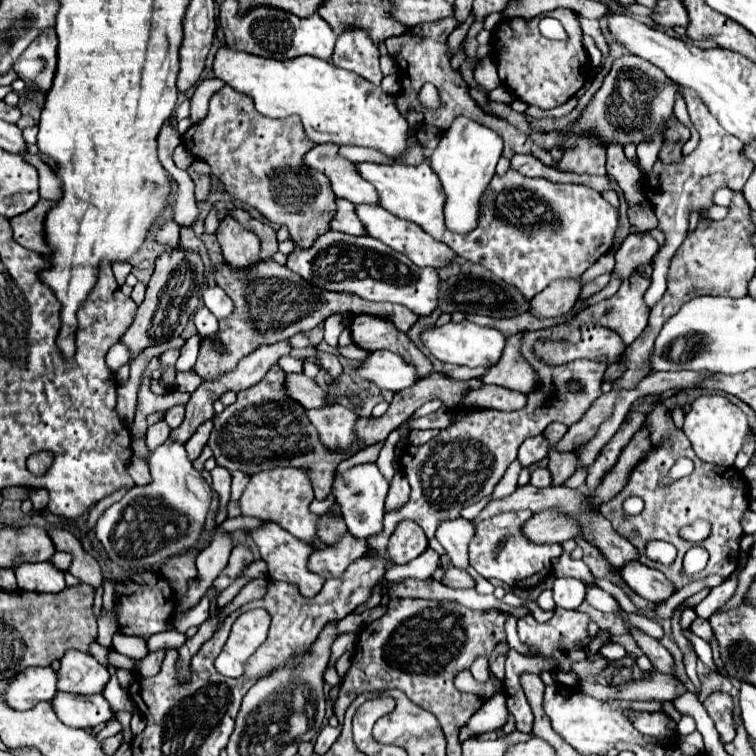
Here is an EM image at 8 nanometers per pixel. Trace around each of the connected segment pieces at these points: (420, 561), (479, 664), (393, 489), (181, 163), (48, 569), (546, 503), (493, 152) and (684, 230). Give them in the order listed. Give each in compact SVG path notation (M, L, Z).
M426 548L426 552L422 552L422 556L414 558L410 564L388 568L388 572L386 572L384 578L388 582L398 582L398 580L404 580L404 578L424 580L424 578L430 578L436 572L438 560L440 560L438 552L434 552L432 548Z
M484 656L478 658L478 660L472 664L470 672L472 672L474 680L478 680L478 682L486 682L486 680L488 680L488 658L484 658Z
M396 472L394 480L390 482L390 492L386 498L386 512L394 512L394 510L402 508L402 504L406 504L408 498L410 498L408 480L402 476L402 472Z
M180 144L176 150L174 150L174 162L176 162L176 166L178 168L182 168L182 170L188 170L188 166L190 166L190 162L194 160L194 156L190 154L190 152L186 152L186 148Z
M50 562L40 564L22 564L16 570L18 588L34 592L60 592L66 588L64 572L54 568Z
M526 484L526 486L518 486L514 494L506 496L506 498L500 498L500 500L492 500L480 514L478 518L474 520L474 524L482 522L484 518L490 518L490 516L496 516L496 514L502 514L502 512L518 512L518 510L532 510L532 512L544 512L544 510L550 510L550 508L558 508L560 512L564 512L566 516L570 516L572 520L578 522L578 526L582 528L582 538L596 546L612 566L622 566L624 562L628 560L636 560L638 558L638 552L636 548L622 536L618 536L612 528L612 524L596 510L592 508L592 504L588 502L588 496L582 492L582 490L574 490L574 488L568 488L568 486L556 486L556 488L536 488L532 484Z
M464 116L456 118L448 132L440 138L436 146L430 166L440 178L442 192L444 192L444 218L446 228L456 234L468 234L478 226L480 216L480 200L482 192L488 188L490 180L494 178L494 168L502 156L502 138L492 132L490 128L468 120Z
M682 90L682 96L688 106L690 120L694 128L700 134L700 144L696 150L680 164L670 164L664 166L660 162L654 164L654 170L644 176L644 194L646 200L652 204L654 214L658 216L658 230L664 232L666 242L660 246L660 250L654 254L652 260L652 284L644 294L644 302L648 308L658 304L666 292L666 272L670 268L670 260L682 240L688 234L688 218L692 210L706 210L714 206L714 192L718 188L730 188L730 190L742 190L750 172L754 170L754 164L742 156L742 142L736 136L730 136L718 122L716 118L708 112L704 102L696 96L692 90Z

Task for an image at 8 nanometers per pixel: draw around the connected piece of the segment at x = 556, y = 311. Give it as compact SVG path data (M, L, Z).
M556 280L530 300L530 314L536 318L556 318L572 310L580 294L580 280Z

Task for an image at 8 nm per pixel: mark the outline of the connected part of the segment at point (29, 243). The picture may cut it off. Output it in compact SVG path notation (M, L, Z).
M40 200L34 208L30 208L28 212L16 216L10 220L10 226L12 226L12 232L14 232L14 240L28 248L28 250L34 250L38 254L50 254L50 248L46 246L44 242L44 230L42 230L42 224L44 224L44 216L48 212L48 208L52 206L52 202L48 200Z

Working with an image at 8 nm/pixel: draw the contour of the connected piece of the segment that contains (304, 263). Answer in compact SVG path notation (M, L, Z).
M328 230L320 234L310 248L302 248L294 242L294 250L288 254L286 268L318 288L326 288L330 292L350 292L372 302L402 304L420 316L430 314L438 304L440 280L436 270L418 268L406 256L394 252L372 236L350 236Z

